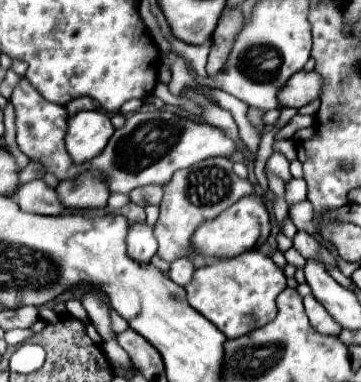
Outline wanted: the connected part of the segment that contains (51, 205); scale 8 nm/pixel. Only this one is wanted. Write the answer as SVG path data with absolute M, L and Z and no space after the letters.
M34 179L24 183L18 189L18 205L28 213L42 213L42 215L60 215L64 213L64 205L54 187L44 183L42 179Z

